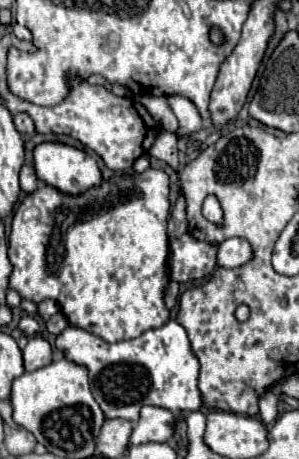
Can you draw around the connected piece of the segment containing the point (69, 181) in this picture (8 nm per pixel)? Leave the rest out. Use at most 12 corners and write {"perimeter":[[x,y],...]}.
{"perimeter":[[62,142],[38,144],[40,180],[80,194],[102,182],[88,152]]}

